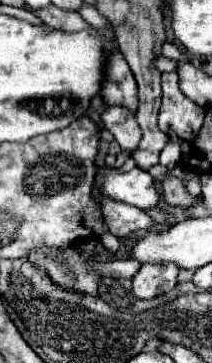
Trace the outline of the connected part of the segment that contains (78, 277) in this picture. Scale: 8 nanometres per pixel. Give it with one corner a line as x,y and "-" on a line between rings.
69,246
63,252
53,250
53,248
43,248
41,252
29,252
27,260
31,260
31,264
35,268
39,268
41,272
45,272
49,276
49,280
53,280
55,284
59,284
61,288
71,290
71,292
85,292
89,296
97,296
99,278
103,278
103,276
133,278
139,272
139,268
141,268
141,264
137,264
135,260
129,260
129,258
115,258
111,262
97,262
97,258
83,256
75,246

